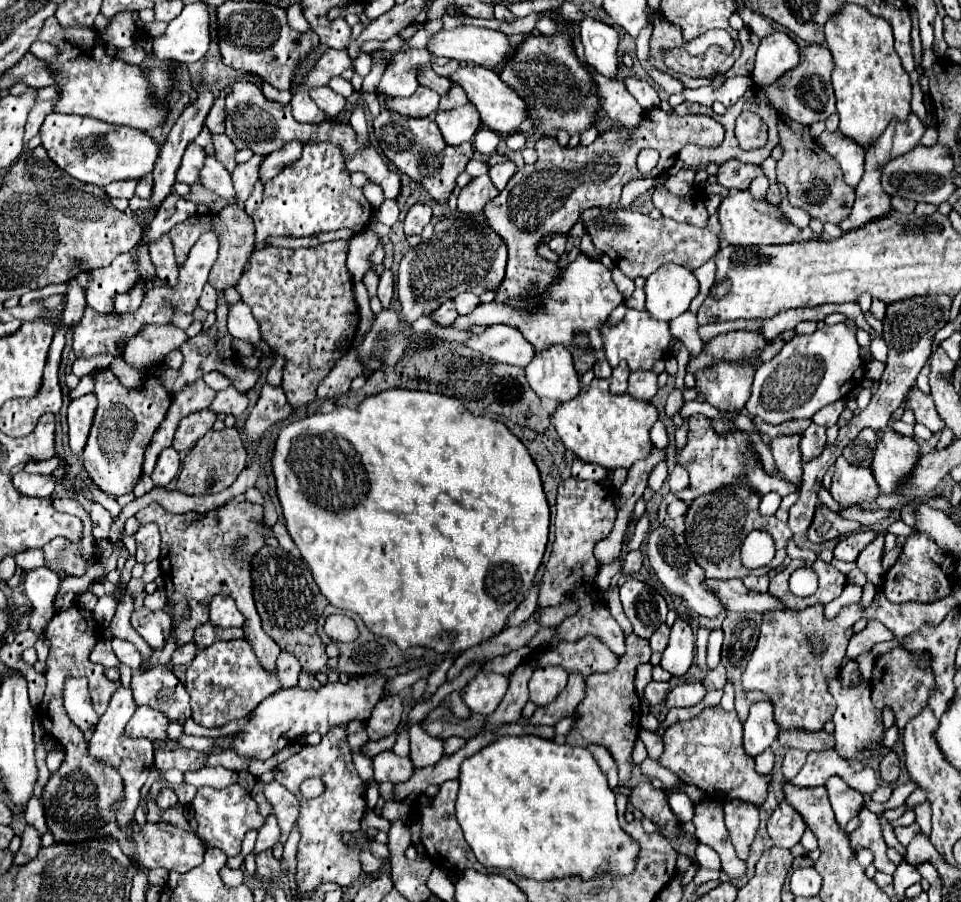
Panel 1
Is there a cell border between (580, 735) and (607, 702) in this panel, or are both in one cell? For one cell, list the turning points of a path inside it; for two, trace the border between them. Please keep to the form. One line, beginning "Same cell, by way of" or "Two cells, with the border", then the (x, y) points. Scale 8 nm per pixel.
Same cell, by way of (596, 721)

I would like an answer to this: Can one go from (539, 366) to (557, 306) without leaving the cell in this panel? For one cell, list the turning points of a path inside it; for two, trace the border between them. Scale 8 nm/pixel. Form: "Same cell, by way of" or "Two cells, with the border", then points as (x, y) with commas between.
Two cells, with the border (536, 351), (543, 351), (544, 349), (551, 347), (553, 344), (562, 344), (565, 348), (568, 348), (572, 352), (574, 367), (577, 369), (578, 373)

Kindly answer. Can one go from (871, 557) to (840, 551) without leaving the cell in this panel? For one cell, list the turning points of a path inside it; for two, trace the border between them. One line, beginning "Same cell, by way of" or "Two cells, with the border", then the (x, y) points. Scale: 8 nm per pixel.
Two cells, with the border (856, 562), (857, 558), (859, 557), (859, 554), (863, 551), (863, 548), (866, 548), (872, 541), (875, 541), (875, 539), (878, 536), (878, 533)

